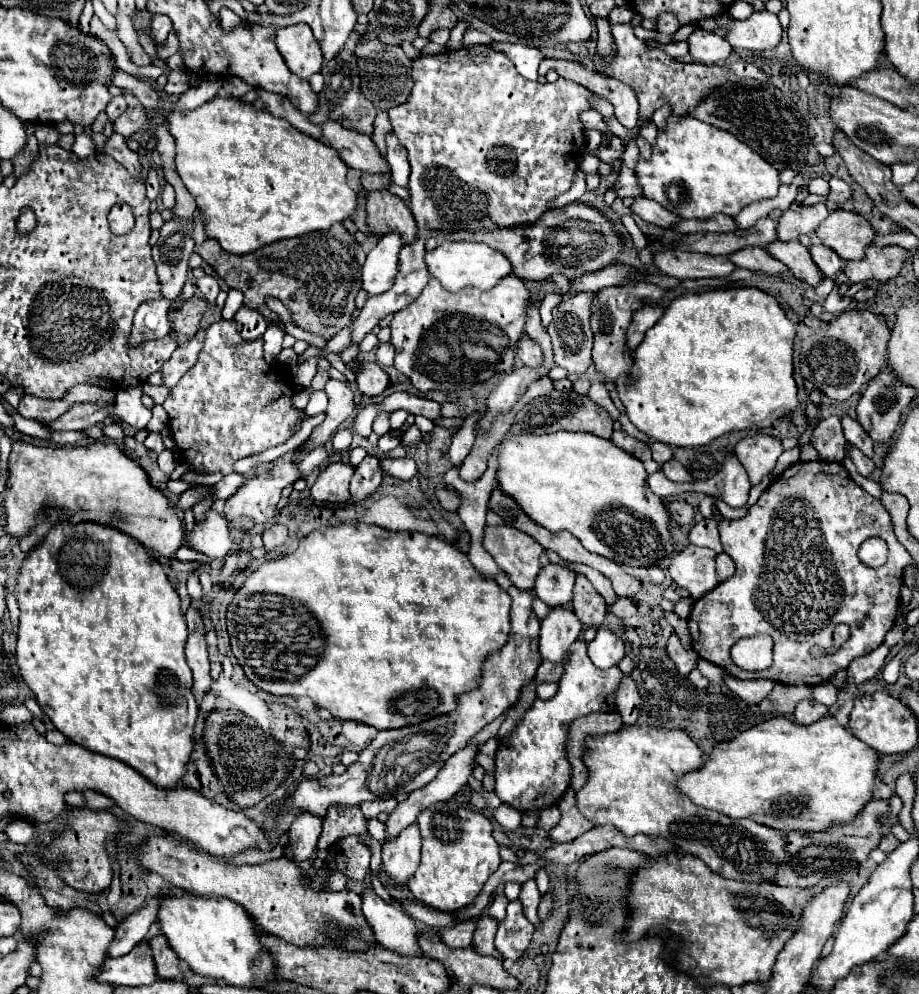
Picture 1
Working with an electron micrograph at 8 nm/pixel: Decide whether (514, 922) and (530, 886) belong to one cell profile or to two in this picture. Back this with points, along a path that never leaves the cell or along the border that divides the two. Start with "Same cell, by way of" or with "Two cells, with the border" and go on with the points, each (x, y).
Two cells, with the border (518, 900), (520, 900), (520, 902), (522, 903), (523, 911), (525, 912), (526, 918), (536, 926)

